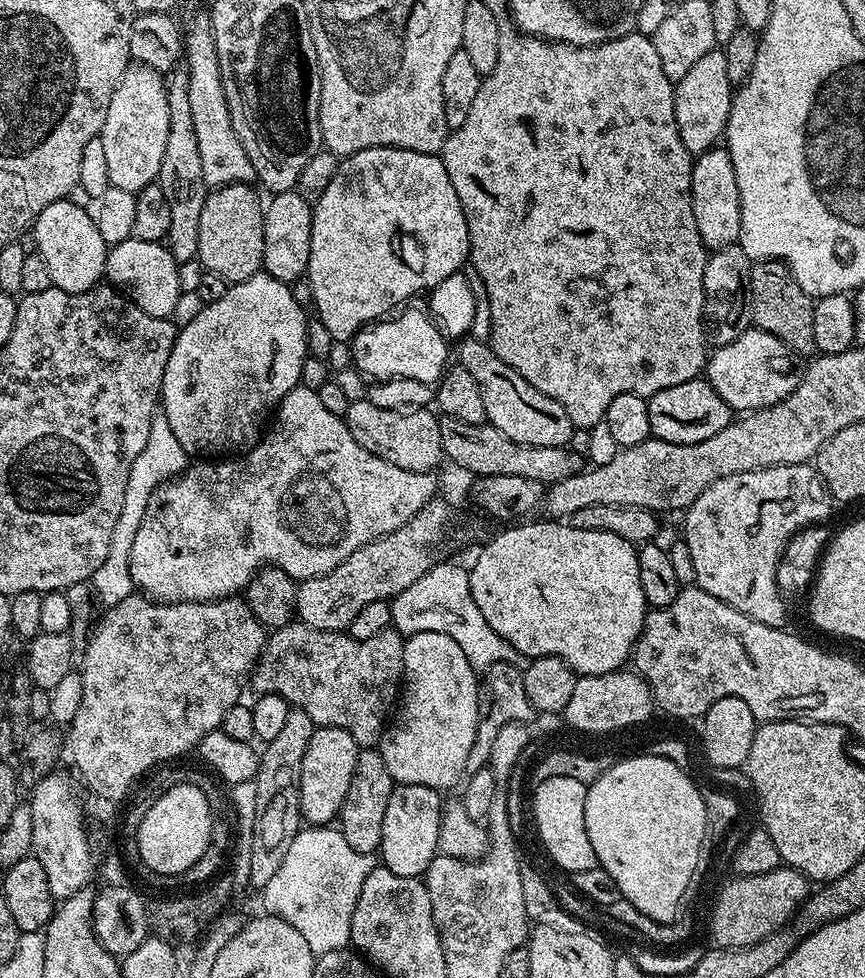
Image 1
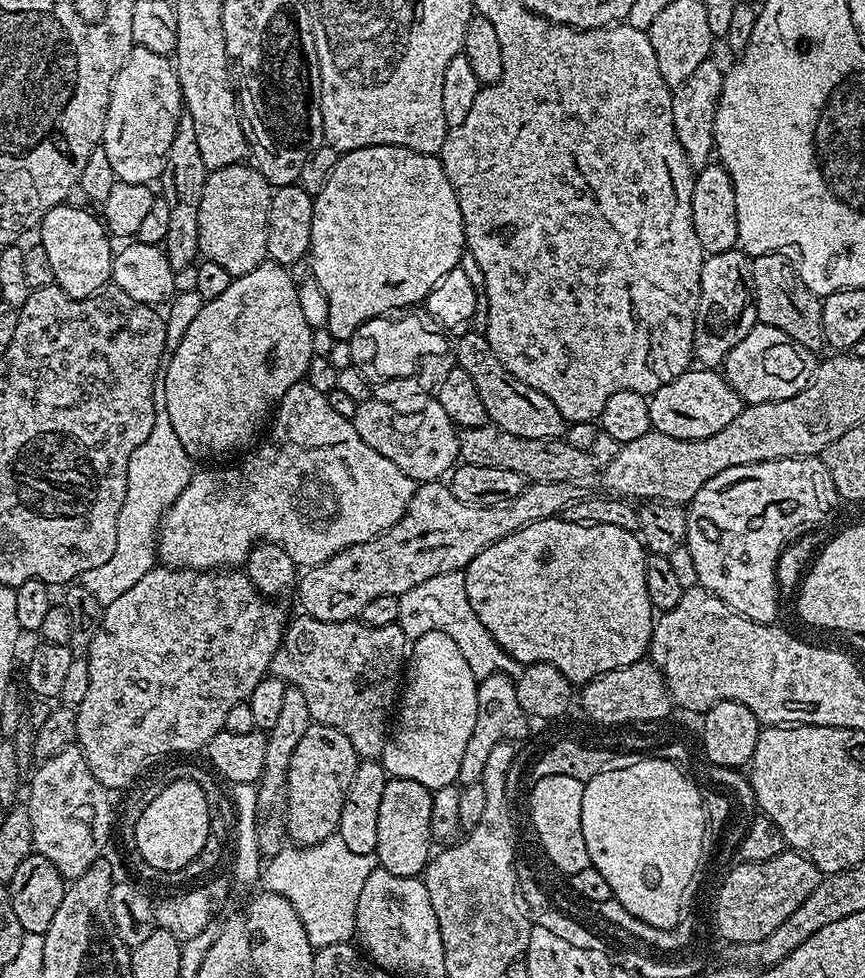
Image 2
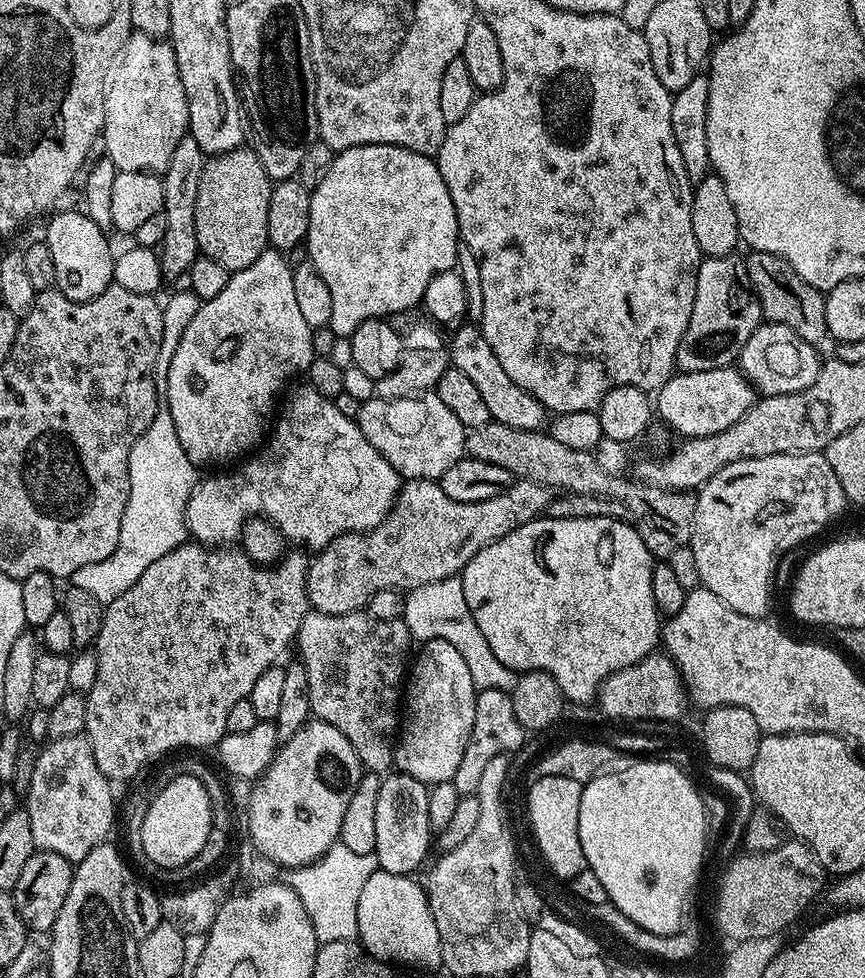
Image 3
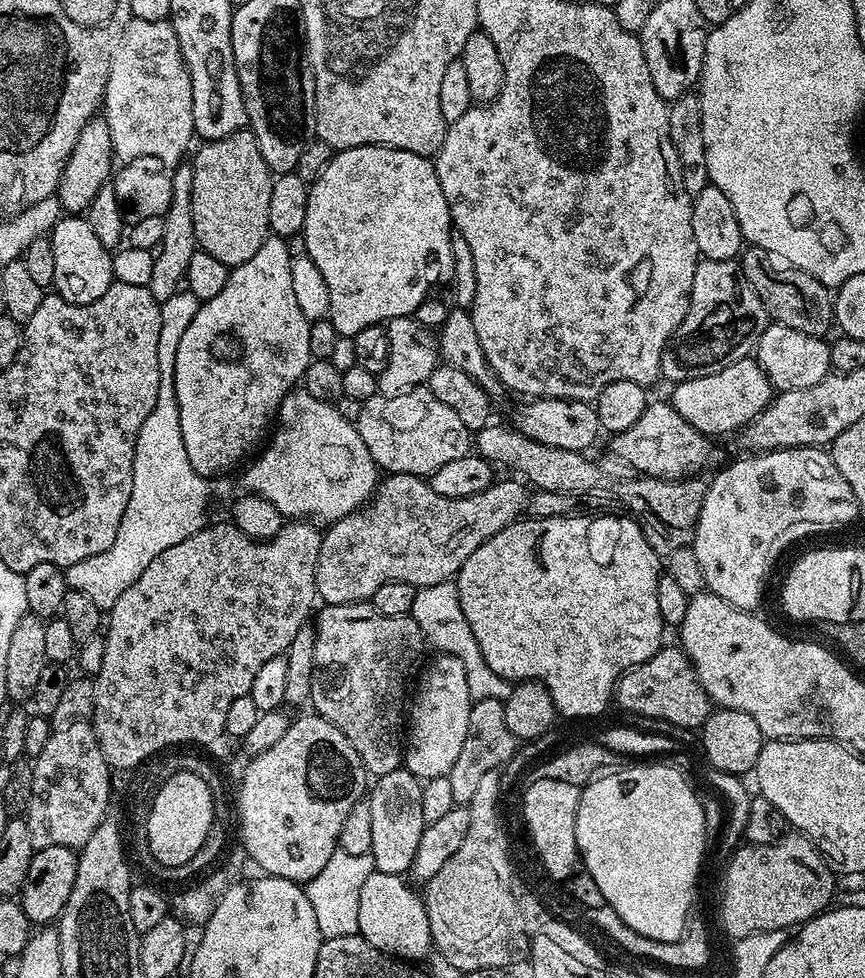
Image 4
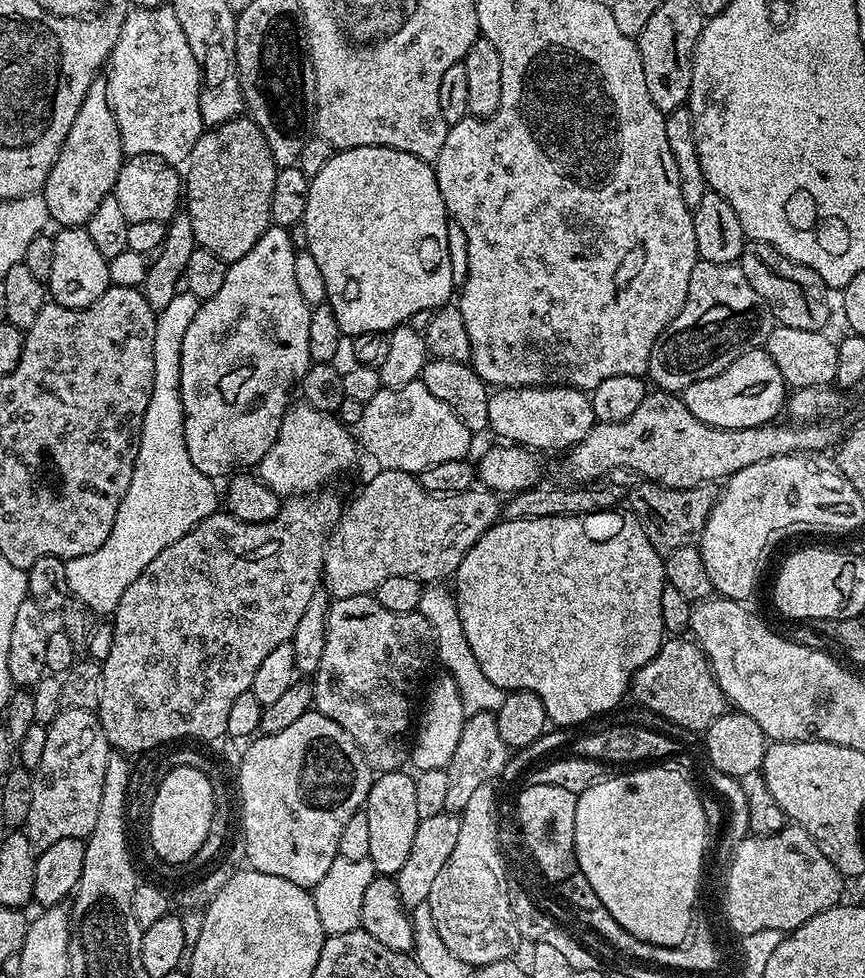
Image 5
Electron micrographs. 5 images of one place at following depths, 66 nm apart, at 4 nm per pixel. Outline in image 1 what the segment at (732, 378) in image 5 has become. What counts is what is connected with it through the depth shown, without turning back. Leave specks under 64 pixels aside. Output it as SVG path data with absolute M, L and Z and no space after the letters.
M704 378L682 382L682 386L670 386L670 390L658 390L658 394L647 397L647 402L652 436L675 444L703 442L713 434L718 434L718 430L725 428L734 419L732 409L722 402L722 398Z

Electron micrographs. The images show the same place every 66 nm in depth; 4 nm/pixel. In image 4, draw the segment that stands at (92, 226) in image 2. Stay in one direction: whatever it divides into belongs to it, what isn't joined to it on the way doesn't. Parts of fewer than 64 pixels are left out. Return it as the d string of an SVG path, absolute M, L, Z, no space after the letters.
M64 214L52 227L50 239L54 246L55 295L71 304L89 304L94 298L102 298L114 282L112 274L113 253L102 242L98 242L90 222L80 214Z

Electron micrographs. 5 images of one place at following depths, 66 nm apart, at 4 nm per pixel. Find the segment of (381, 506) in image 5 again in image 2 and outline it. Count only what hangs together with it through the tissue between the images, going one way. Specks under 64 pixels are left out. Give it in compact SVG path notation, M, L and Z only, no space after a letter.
M429 480L417 487L414 498L410 498L410 506L406 506L406 514L390 530L381 536L375 536L370 542L362 542L334 554L326 562L307 569L299 577L298 593L303 615L313 616L322 622L342 622L355 620L373 598L383 596L401 596L406 590L414 590L426 578L438 578L438 574L458 572L468 567L469 562L486 546L530 526L534 522L542 522L559 517L566 506L581 499L582 488L570 482L546 482L545 484L529 483L518 494L518 498L505 500L502 504L479 504L470 506L466 502L458 502L454 498L451 487L440 480Z

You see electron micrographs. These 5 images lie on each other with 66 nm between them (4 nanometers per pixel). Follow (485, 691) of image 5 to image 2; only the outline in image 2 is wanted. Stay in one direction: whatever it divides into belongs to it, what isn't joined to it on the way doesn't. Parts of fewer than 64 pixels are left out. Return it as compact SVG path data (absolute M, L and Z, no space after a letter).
M463 571L438 574L438 578L426 578L414 586L414 590L406 590L400 597L398 606L398 623L400 629L407 634L409 641L417 640L427 632L441 632L454 642L458 642L458 650L462 650L462 658L470 665L477 681L490 678L490 674L506 674L511 680L517 680L522 674L524 665L518 663L482 626L478 614L474 614L474 606L470 606L470 598L466 594L466 582Z

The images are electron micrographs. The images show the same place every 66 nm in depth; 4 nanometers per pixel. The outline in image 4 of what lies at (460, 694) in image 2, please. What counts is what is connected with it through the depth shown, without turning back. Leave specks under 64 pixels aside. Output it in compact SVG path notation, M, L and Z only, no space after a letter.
M443 654L433 657L420 681L417 684L415 681L406 712L406 743L402 748L403 767L409 768L421 781L447 776L450 766L454 766L466 742L466 726L470 726L473 701L466 686L466 670L462 662Z

